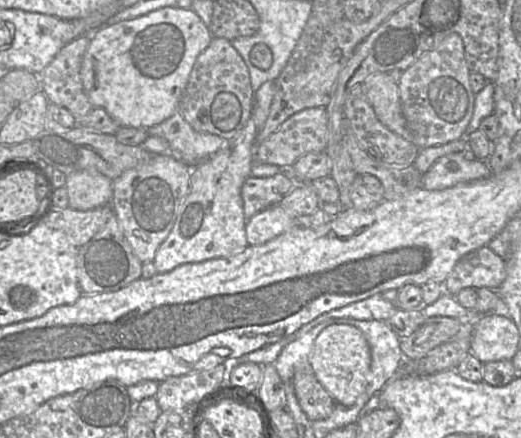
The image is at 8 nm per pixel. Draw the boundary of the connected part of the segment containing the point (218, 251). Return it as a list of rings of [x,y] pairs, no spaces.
[[[251,117],[243,128],[214,155],[191,169],[189,190],[176,216],[167,238],[158,247],[153,264],[156,272],[167,273],[186,263],[198,263],[215,258],[226,258],[241,252],[248,246],[243,211],[241,189],[245,180],[251,176],[254,161],[257,128]]]

